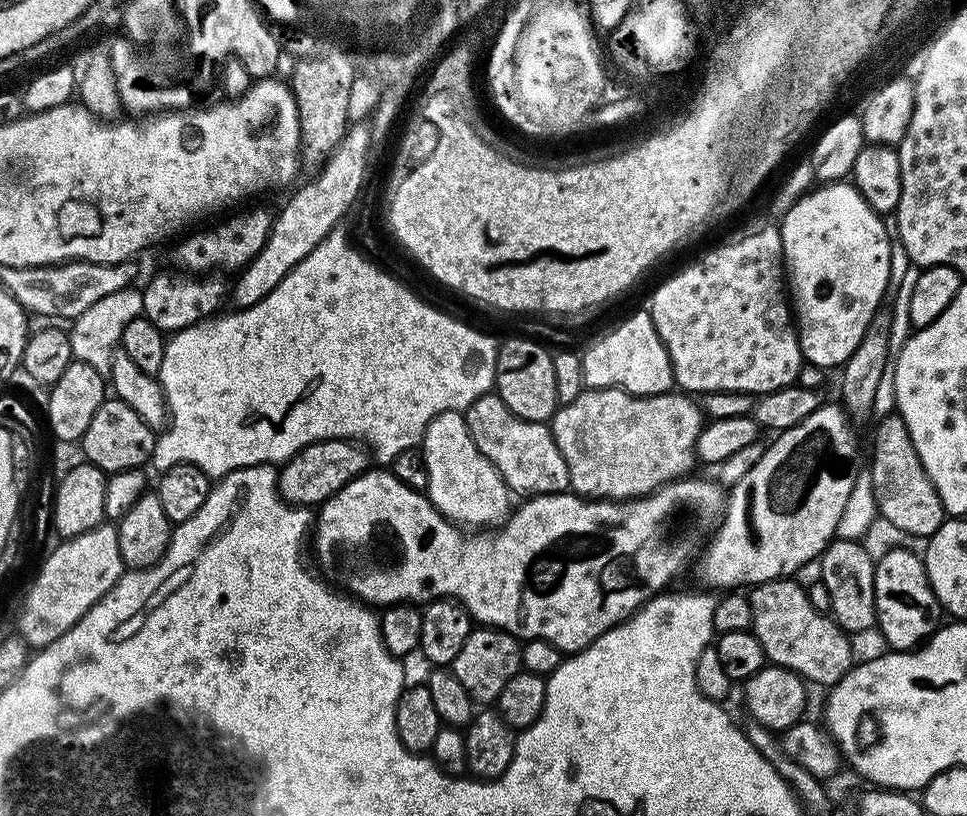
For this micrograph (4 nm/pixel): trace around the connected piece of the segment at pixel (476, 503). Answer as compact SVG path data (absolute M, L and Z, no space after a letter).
M436 418L430 421L422 441L424 461L428 467L428 499L443 516L460 526L496 526L507 520L514 508L510 489L501 478L498 469L478 450L474 438L468 432L467 423L460 422L453 428L447 428L440 422Z

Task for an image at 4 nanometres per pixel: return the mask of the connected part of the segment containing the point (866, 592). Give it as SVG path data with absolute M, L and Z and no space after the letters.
M833 539L819 557L820 576L824 579L824 588L828 591L828 604L831 615L837 624L849 634L868 632L877 627L876 618L876 560L855 539Z

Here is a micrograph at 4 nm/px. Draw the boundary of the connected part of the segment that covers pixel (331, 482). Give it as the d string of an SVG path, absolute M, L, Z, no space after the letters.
M351 439L320 440L306 446L279 469L281 472L280 480L278 479L278 491L289 505L308 506L304 504L313 504L313 506L319 506L338 490L342 490L342 486L363 476L369 467L368 460L370 464L369 453Z

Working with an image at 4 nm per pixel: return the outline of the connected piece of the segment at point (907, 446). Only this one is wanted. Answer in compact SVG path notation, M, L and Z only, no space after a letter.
M899 414L885 415L876 428L876 449L872 452L872 481L870 487L876 496L877 513L888 524L893 524L900 532L908 536L921 536L927 538L933 536L942 527L946 519L946 513L938 490L934 482L926 474L922 466L922 458L918 458L918 450L914 450L914 442L910 438L910 430L906 430L904 420Z

